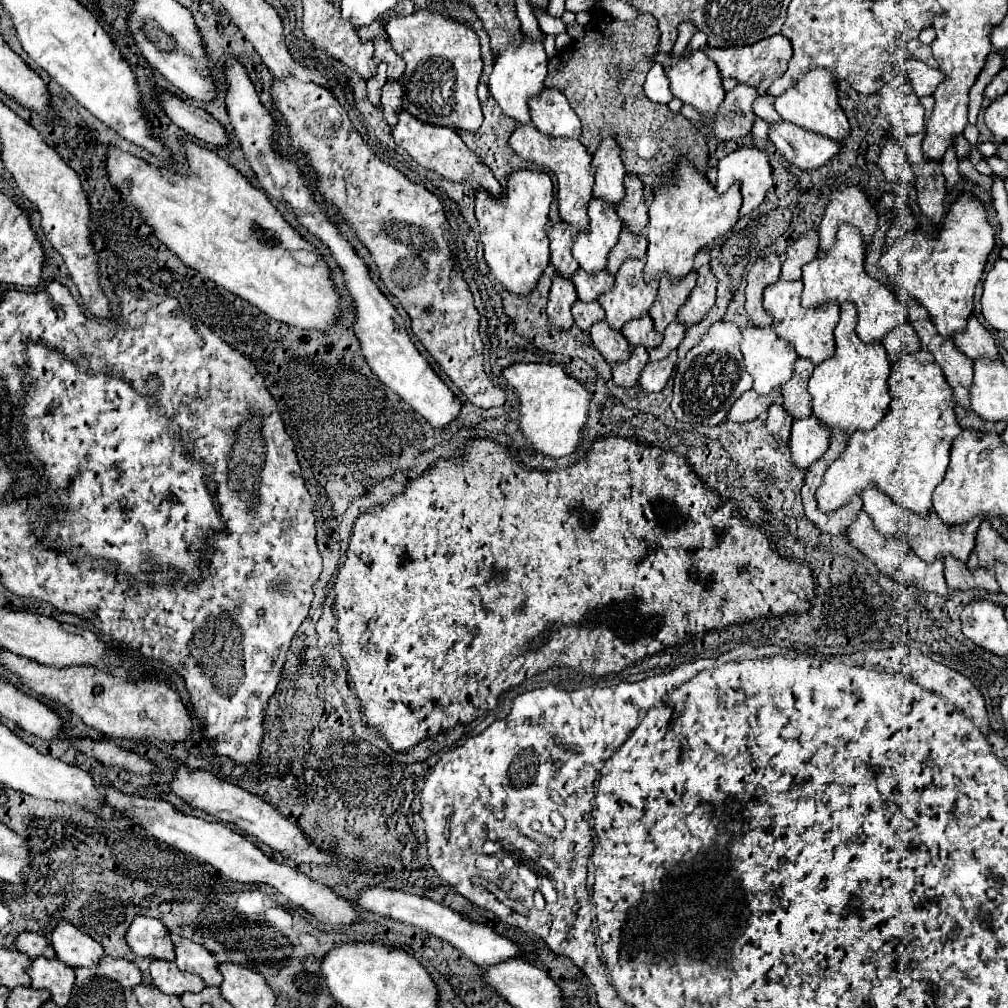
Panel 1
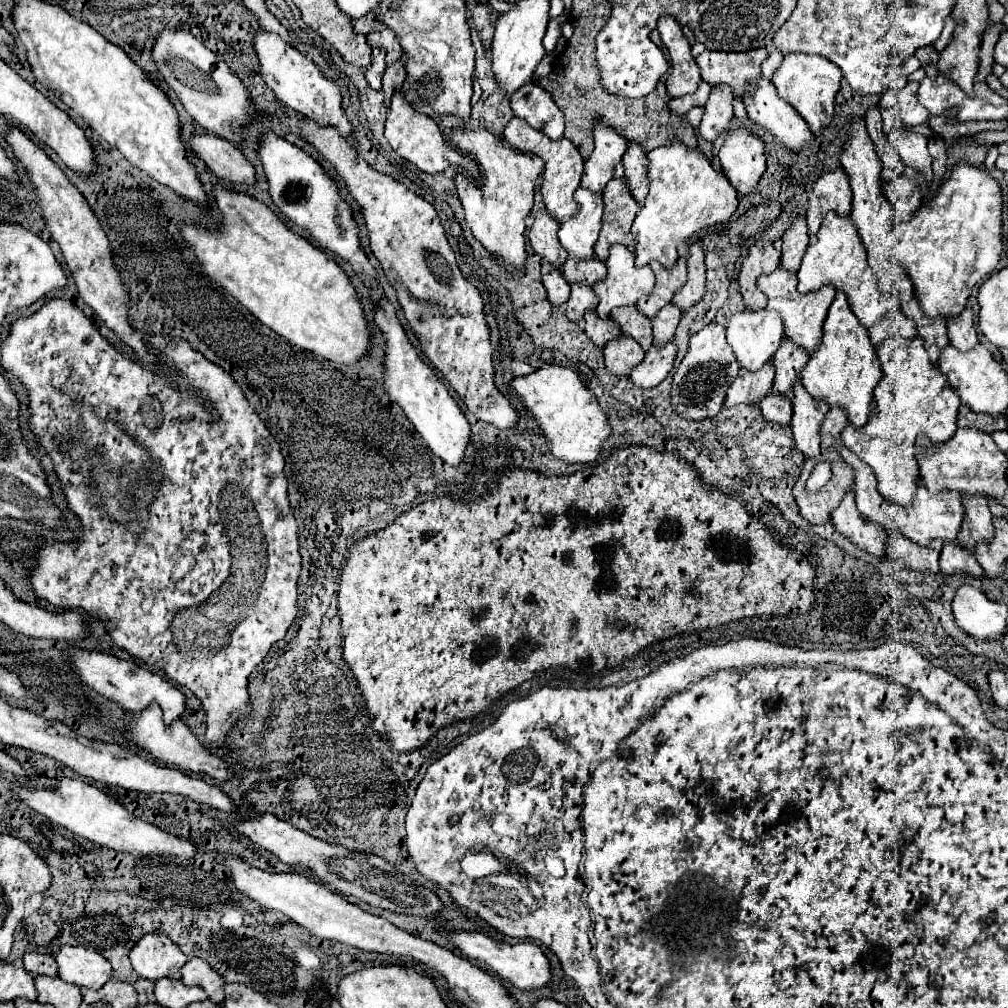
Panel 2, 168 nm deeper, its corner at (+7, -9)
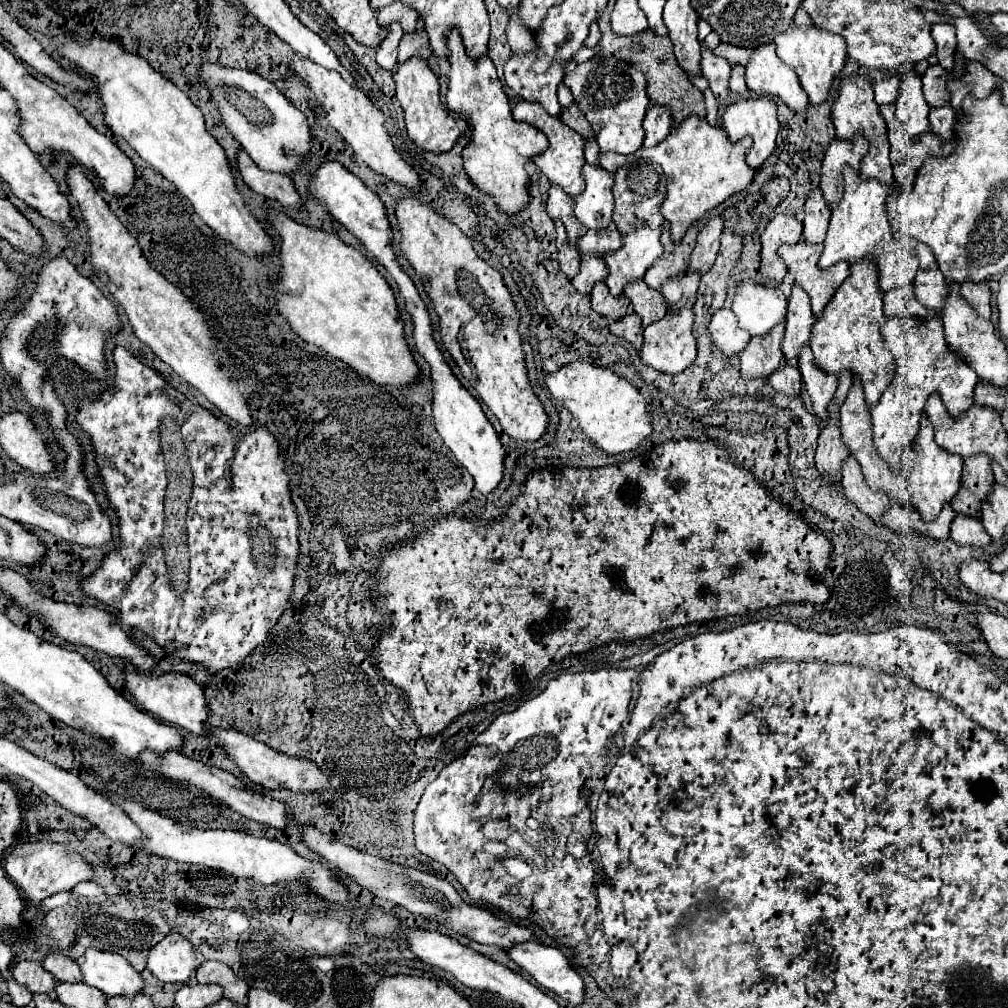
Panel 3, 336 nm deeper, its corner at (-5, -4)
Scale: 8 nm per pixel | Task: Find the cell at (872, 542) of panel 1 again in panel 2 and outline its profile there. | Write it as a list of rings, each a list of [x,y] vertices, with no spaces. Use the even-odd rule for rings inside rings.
[[[853,489],[845,493],[841,505],[833,511],[831,521],[835,523],[837,531],[841,531],[847,539],[851,539],[857,547],[865,549],[875,557],[883,557],[887,549],[887,533],[879,523],[867,521],[859,515],[855,507]]]

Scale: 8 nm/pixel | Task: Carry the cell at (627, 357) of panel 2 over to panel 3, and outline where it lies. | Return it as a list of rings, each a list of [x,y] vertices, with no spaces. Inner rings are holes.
[[[627,314],[625,318],[611,322],[609,330],[611,330],[611,334],[627,340],[635,350],[641,350],[641,346],[643,346],[643,328],[641,328],[641,318],[637,314]]]

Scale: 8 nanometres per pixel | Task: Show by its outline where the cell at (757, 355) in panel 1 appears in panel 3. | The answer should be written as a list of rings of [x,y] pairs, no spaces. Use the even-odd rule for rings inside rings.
[[[745,280],[737,286],[733,312],[743,330],[751,336],[763,336],[775,324],[785,324],[787,298],[779,288],[767,288]]]

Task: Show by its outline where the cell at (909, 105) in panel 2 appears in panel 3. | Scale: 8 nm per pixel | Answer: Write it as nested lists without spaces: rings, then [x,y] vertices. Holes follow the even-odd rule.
[[[939,64],[937,66],[929,66],[923,74],[923,94],[927,98],[927,104],[933,106],[943,106],[949,102],[949,92],[945,90],[945,82],[949,78],[953,78],[955,74],[943,70]]]

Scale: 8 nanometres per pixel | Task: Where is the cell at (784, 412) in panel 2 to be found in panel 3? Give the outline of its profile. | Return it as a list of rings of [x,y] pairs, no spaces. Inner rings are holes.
[[[791,364],[773,372],[769,376],[769,384],[775,388],[775,392],[783,396],[801,396],[801,374]]]

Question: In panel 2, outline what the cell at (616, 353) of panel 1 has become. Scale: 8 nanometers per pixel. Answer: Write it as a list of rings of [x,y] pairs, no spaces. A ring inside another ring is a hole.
[[[585,311],[583,321],[585,321],[585,331],[587,331],[587,335],[589,335],[589,337],[593,339],[593,343],[597,343],[599,347],[603,347],[605,343],[609,343],[611,339],[615,339],[615,337],[621,335],[619,325],[617,325],[611,317],[601,319],[595,311]]]

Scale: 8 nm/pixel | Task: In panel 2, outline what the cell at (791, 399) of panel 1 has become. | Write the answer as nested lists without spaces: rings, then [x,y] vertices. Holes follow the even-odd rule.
[[[783,337],[783,343],[779,345],[773,365],[775,365],[775,379],[773,389],[783,395],[791,395],[795,375],[801,373],[801,367],[807,363],[809,353],[803,351],[799,345],[795,345],[791,339]]]

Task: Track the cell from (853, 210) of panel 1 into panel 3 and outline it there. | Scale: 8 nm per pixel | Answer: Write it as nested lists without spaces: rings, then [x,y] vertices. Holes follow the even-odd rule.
[[[855,136],[851,142],[843,142],[843,140],[833,140],[825,152],[825,160],[823,160],[823,172],[821,172],[821,192],[823,198],[827,202],[827,206],[835,206],[841,200],[843,194],[843,170],[845,166],[855,168],[855,172],[861,170],[863,158],[867,154],[869,144]]]

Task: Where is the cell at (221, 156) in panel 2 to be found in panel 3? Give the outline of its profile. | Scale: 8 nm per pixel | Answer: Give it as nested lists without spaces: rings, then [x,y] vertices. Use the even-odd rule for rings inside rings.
[[[245,150],[237,152],[237,170],[243,182],[253,192],[271,200],[279,200],[283,206],[289,206],[289,208],[297,208],[301,204],[301,198],[293,188],[293,182],[289,176],[259,170],[255,162],[251,162],[251,158],[245,154]]]

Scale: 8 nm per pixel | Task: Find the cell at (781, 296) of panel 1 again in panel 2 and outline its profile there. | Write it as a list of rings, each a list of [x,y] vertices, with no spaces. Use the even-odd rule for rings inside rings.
[[[777,267],[769,275],[761,275],[757,279],[757,283],[759,283],[759,289],[769,297],[767,307],[779,311],[779,315],[783,319],[783,325],[785,325],[785,335],[789,339],[793,339],[793,343],[797,343],[805,351],[813,353],[815,345],[819,343],[819,339],[823,335],[821,329],[823,329],[823,323],[825,323],[825,317],[827,317],[827,309],[829,309],[829,305],[831,305],[831,301],[835,297],[835,287],[823,285],[819,291],[811,291],[811,293],[801,295],[797,291],[797,273],[787,271],[783,267]]]

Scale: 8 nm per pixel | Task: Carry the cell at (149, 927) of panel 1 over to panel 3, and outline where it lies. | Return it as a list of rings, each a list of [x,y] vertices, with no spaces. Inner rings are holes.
[[[171,932],[149,950],[147,968],[161,982],[187,984],[195,978],[195,972],[203,962],[203,954],[197,952],[189,940]]]

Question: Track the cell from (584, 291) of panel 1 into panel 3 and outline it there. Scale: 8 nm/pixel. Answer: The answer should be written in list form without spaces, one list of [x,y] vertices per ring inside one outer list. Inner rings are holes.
[[[615,226],[607,228],[607,230],[589,230],[579,242],[577,242],[577,250],[579,254],[599,254],[599,258],[605,258],[607,254],[619,250],[623,238],[617,232]]]

